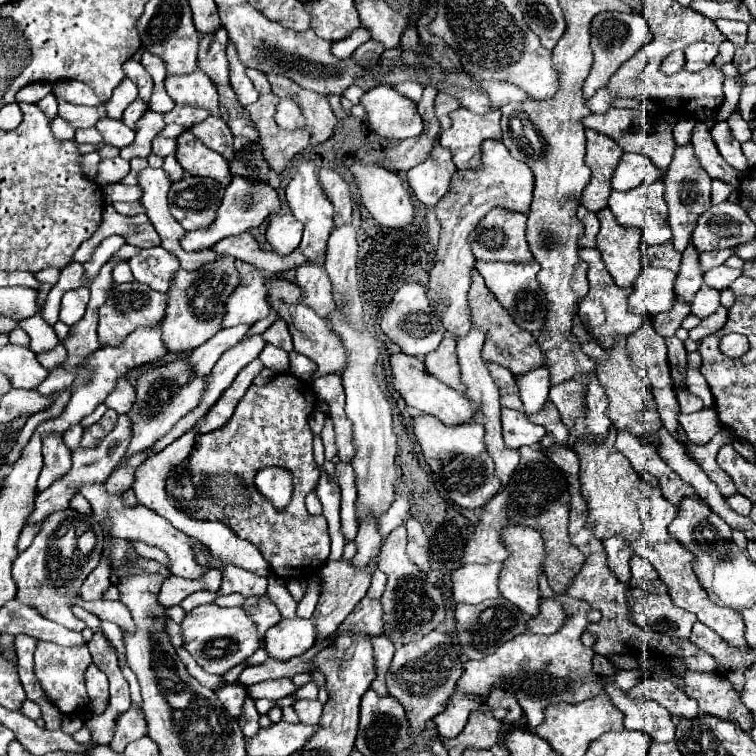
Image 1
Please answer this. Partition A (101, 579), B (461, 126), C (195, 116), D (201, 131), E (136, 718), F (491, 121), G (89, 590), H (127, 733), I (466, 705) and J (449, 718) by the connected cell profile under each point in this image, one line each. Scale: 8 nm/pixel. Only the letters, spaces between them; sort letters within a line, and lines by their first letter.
A G
B F
C
D
E H
I J

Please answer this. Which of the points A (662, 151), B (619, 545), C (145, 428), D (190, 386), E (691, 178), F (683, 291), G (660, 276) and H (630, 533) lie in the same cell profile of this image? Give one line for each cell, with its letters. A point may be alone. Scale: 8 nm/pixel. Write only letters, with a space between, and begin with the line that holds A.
A
B
C D
E
F
G
H

